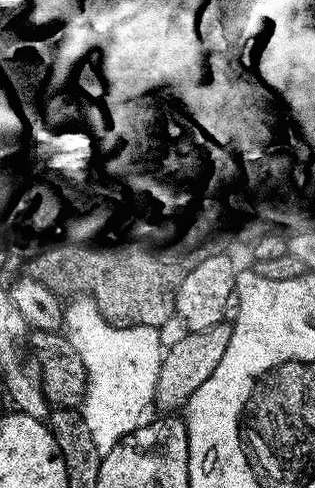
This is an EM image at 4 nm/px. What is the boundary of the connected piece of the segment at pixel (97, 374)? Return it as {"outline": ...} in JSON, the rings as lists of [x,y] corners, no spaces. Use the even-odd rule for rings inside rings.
{"outline":[[[80,296],[67,303],[64,326],[70,344],[74,344],[74,352],[78,352],[78,356],[82,356],[82,364],[86,364],[88,386],[84,389],[82,413],[86,428],[90,428],[94,448],[98,448],[103,456],[145,421],[144,413],[153,409],[156,400],[158,372],[165,348],[178,344],[178,340],[185,338],[190,331],[178,316],[173,316],[159,329],[107,322],[88,296]]]}

